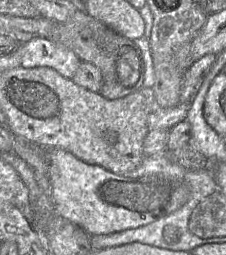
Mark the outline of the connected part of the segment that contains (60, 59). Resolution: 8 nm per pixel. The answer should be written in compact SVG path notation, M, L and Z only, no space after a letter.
M36 37L20 44L24 68L49 67L72 79L82 62L73 51L47 38Z

